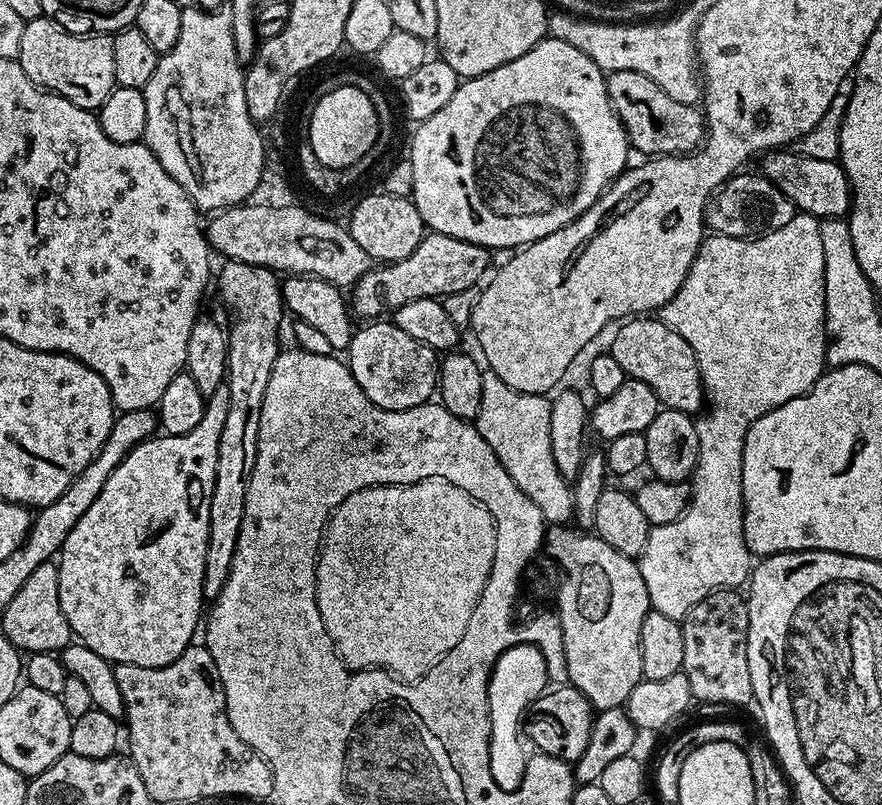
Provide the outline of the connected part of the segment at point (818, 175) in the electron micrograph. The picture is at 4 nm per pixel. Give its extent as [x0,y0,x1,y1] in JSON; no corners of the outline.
[759,150,852,220]

